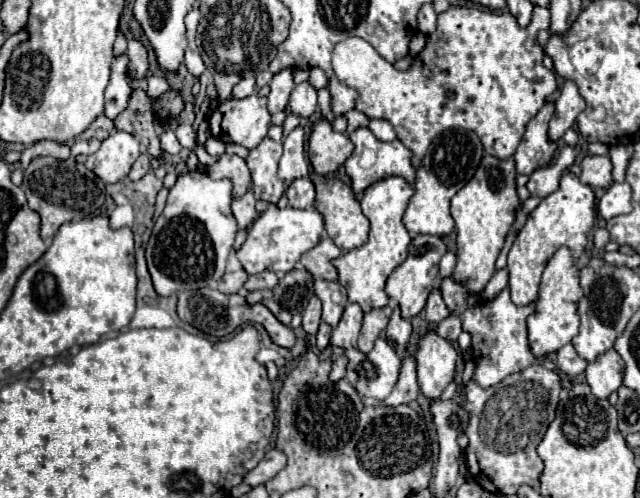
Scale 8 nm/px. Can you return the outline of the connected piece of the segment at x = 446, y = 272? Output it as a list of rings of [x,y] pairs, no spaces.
[[[446,252],[446,256],[440,260],[440,276],[444,278],[452,278],[454,276],[454,268],[456,268],[456,254],[454,252]]]

